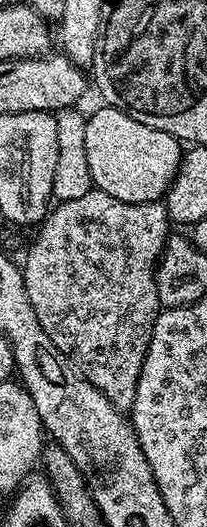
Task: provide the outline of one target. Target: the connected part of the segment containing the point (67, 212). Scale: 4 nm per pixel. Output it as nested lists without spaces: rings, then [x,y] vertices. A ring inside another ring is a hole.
[[[92,190],[81,194],[81,198],[64,200],[55,207],[50,209],[45,220],[48,223],[47,232],[69,232],[69,240],[65,242],[65,260],[45,256],[31,261],[29,271],[24,275],[27,295],[33,302],[47,300],[47,303],[34,305],[43,327],[43,336],[51,340],[57,350],[61,350],[80,376],[84,376],[98,392],[105,394],[105,398],[112,400],[116,408],[130,409],[137,394],[139,375],[143,372],[151,331],[161,311],[153,271],[163,255],[163,246],[169,235],[166,203],[157,200],[144,204],[121,202],[113,198],[113,194]],[[83,260],[111,264],[111,268],[115,268],[115,280],[103,280],[103,292],[83,292],[83,288],[79,288],[79,292],[63,292],[63,284],[79,284],[79,280],[63,280],[63,276],[75,276],[75,272],[67,272],[67,264],[83,264]]]

